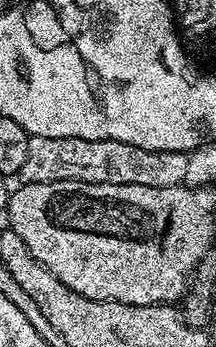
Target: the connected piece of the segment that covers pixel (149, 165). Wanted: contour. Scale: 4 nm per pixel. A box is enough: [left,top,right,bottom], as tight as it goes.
[18,132,189,188]

